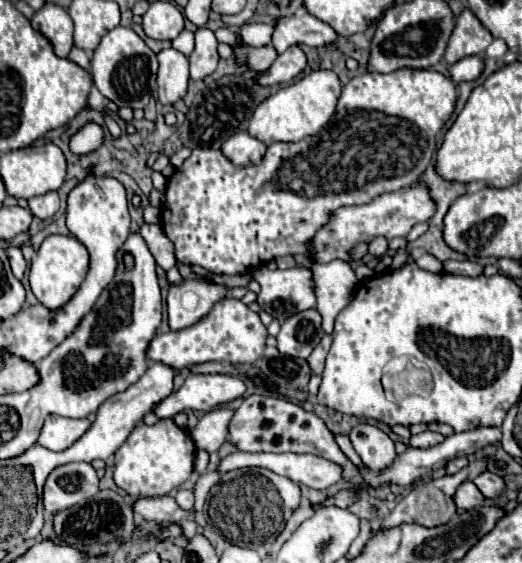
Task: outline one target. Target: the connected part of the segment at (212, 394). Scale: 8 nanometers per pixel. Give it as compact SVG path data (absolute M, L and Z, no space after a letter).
M191 374L179 390L167 400L155 404L153 412L159 418L173 418L183 410L209 412L219 404L231 402L245 394L245 382L239 376L227 374Z

